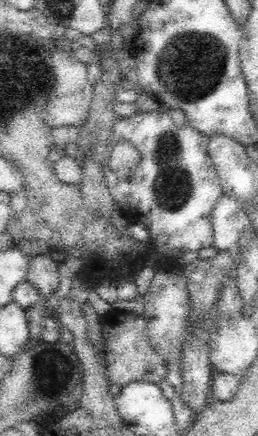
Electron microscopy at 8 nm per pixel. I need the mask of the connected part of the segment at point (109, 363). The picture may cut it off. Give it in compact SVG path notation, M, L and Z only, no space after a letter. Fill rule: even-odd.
M125 313L125 315L117 315L113 321L115 323L111 323L113 327L109 331L105 331L103 327L103 339L105 339L103 351L109 383L120 387L139 380L157 384L162 377L166 376L169 369L166 359L154 350L147 337L145 318L141 314ZM119 317L121 321L117 321Z

